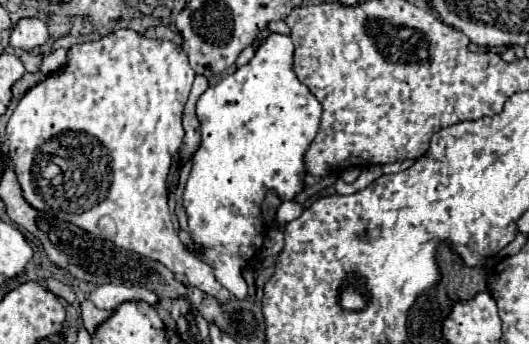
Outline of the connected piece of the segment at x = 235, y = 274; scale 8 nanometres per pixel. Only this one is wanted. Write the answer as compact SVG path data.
M270 34L256 50L252 62L224 76L216 86L210 86L196 104L196 116L202 122L202 142L194 154L192 172L184 190L184 208L188 214L188 230L196 248L190 252L214 268L216 280L236 298L246 298L246 282L242 278L244 264L262 248L264 222L260 204L268 190L282 194L282 200L292 200L304 188L304 154L314 140L322 104L296 78L292 70L294 44L290 36Z

